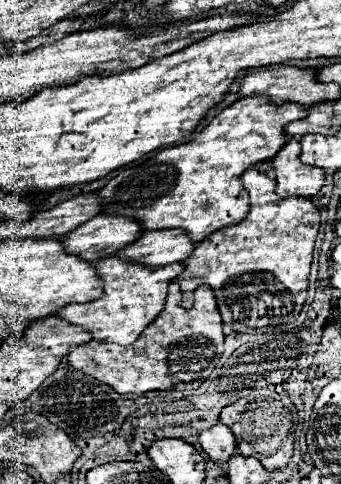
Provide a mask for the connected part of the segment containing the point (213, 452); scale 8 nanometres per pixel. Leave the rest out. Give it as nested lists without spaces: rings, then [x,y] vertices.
[[[217,424],[211,430],[201,432],[199,444],[207,452],[209,460],[213,460],[217,464],[225,464],[231,456],[235,456],[239,452],[237,450],[237,440],[225,424]]]

